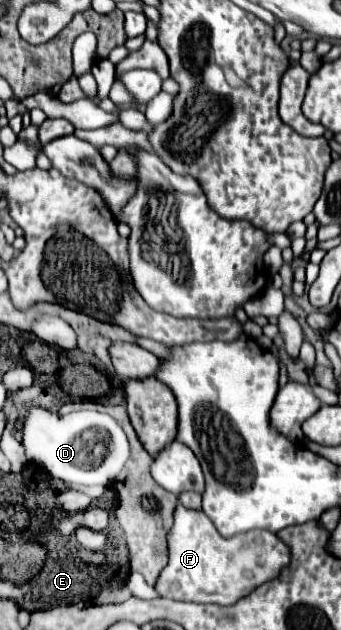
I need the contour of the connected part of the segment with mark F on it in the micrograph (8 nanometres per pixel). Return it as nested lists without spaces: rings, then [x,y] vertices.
[[[178,502],[175,512],[173,512],[173,526],[169,530],[169,562],[159,574],[155,582],[155,590],[159,598],[171,598],[171,600],[183,600],[183,602],[201,602],[201,604],[221,604],[229,606],[235,604],[239,598],[247,596],[253,592],[257,586],[273,580],[283,566],[289,564],[291,554],[289,548],[273,534],[267,530],[249,530],[245,534],[235,534],[233,538],[223,538],[213,522],[205,516],[201,510],[189,510]]]

